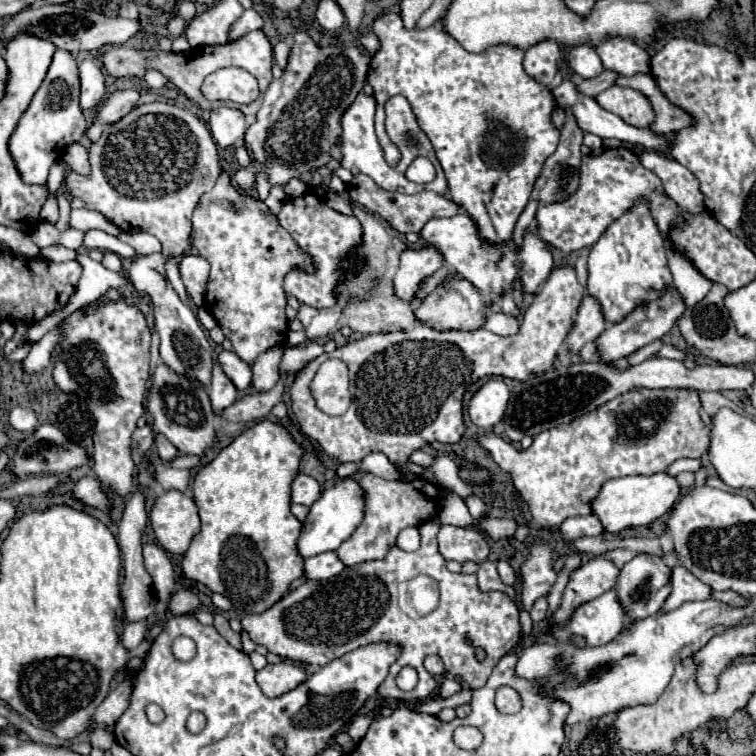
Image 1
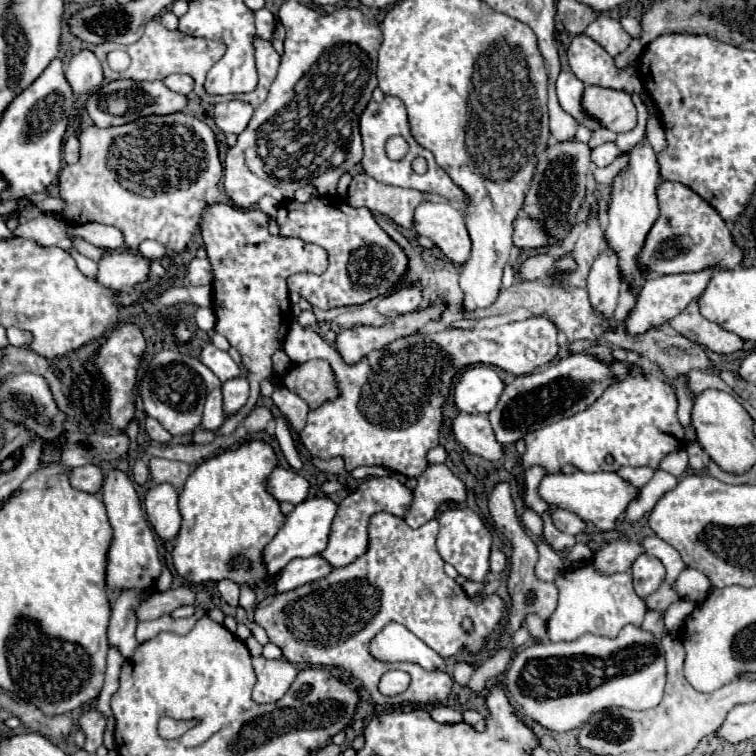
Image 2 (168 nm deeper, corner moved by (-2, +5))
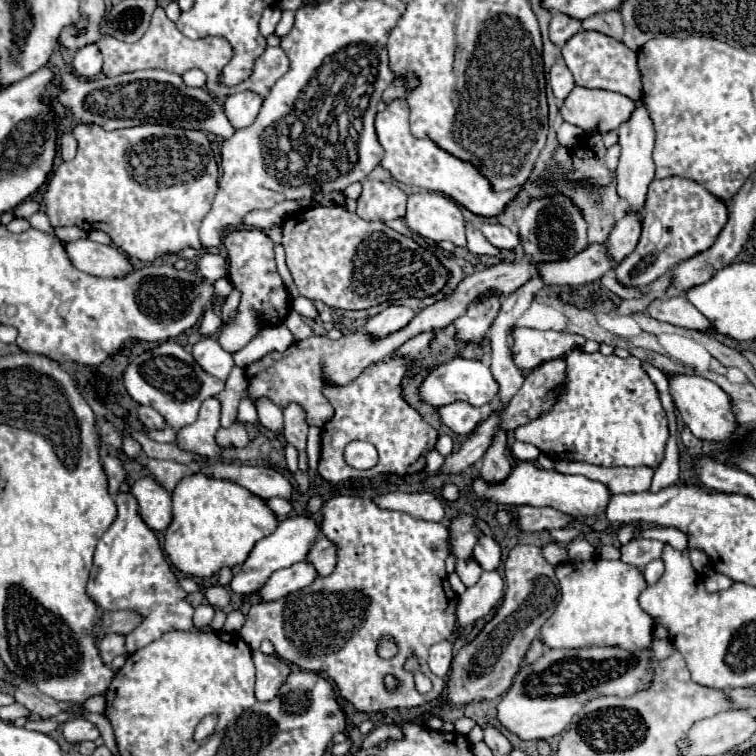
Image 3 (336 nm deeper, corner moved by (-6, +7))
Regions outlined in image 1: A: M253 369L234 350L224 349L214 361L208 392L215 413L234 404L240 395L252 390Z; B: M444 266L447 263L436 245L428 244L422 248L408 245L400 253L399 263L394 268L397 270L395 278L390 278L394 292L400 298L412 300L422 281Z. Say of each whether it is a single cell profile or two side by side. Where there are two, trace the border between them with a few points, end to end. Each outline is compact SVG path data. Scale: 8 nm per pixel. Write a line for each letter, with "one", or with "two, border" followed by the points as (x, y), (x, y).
A: two, border (216, 361), (228, 377), (241, 393)
B: one

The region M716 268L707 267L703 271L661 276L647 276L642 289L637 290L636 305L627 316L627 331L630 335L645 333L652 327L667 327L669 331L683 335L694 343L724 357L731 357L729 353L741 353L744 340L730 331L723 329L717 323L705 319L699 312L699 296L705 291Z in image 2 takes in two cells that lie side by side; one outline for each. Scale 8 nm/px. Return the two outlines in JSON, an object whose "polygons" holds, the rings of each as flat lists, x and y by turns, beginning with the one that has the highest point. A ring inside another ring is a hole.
{"polygons":[[[707,267,703,271,694,273,682,273,661,276,647,276,642,289,637,290,636,305,627,316,627,331,630,335,645,333,652,327,665,327,669,320,681,313,693,300,699,300,699,296,705,291,716,268]],[[693,300,681,313,669,320,665,327,669,331,683,335,694,343,724,357,731,357,729,353,741,353,744,340,730,331,723,329,717,323,705,319,699,312,698,300]]]}

